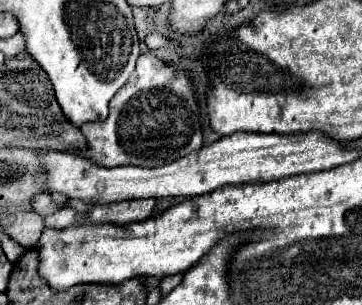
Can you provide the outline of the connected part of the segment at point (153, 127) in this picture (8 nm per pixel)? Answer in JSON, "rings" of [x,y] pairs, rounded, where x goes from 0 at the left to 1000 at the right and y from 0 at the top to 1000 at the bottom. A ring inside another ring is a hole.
{"rings":[[[423,174],[384,180],[356,266],[301,338],[301,384],[224,416],[246,462],[246,521],[285,548],[445,548],[478,534],[561,482],[561,430],[533,364],[550,364],[550,351],[528,252],[494,220],[450,207]]]}

